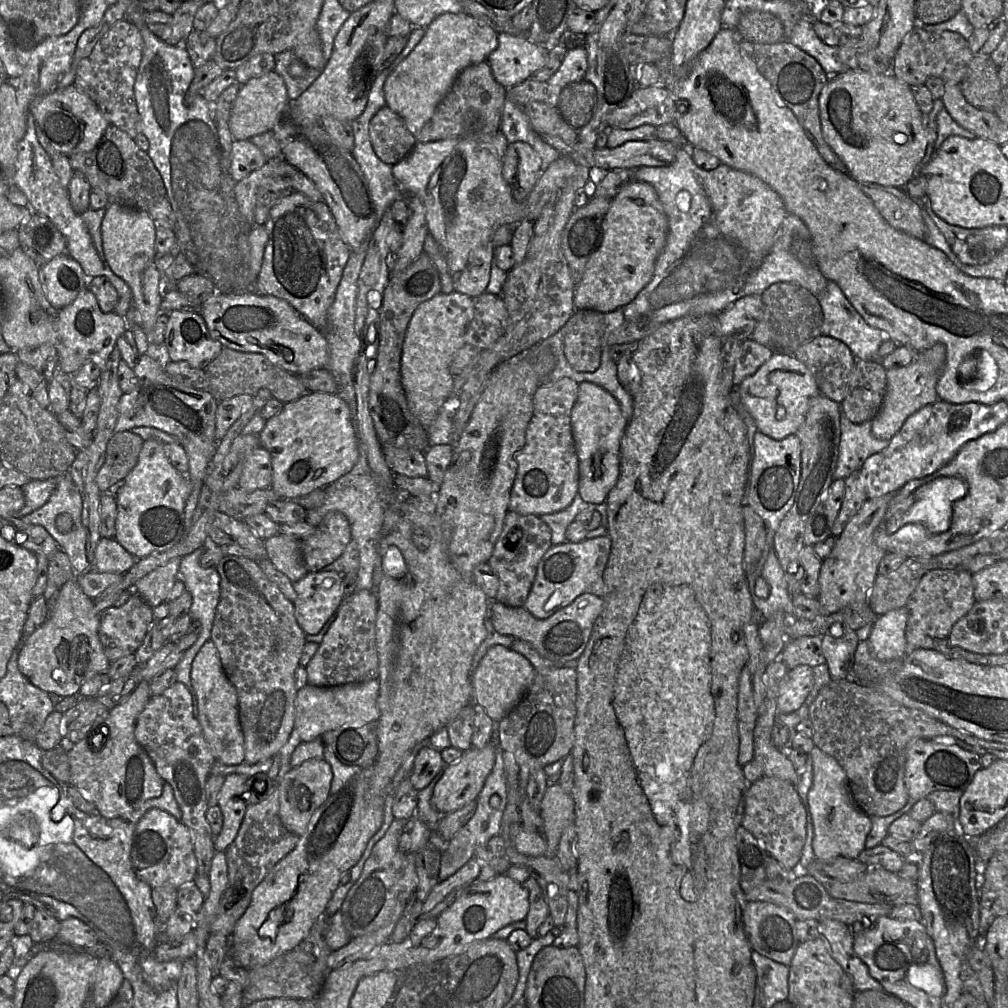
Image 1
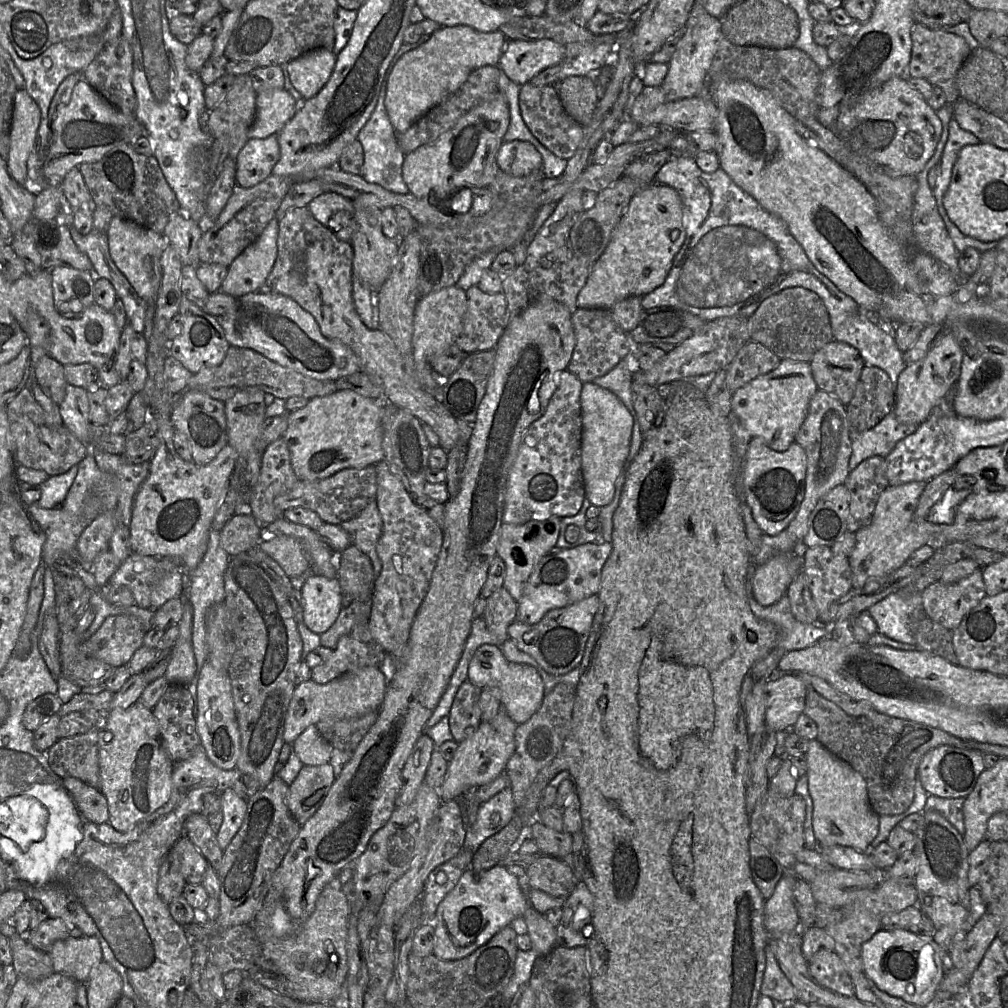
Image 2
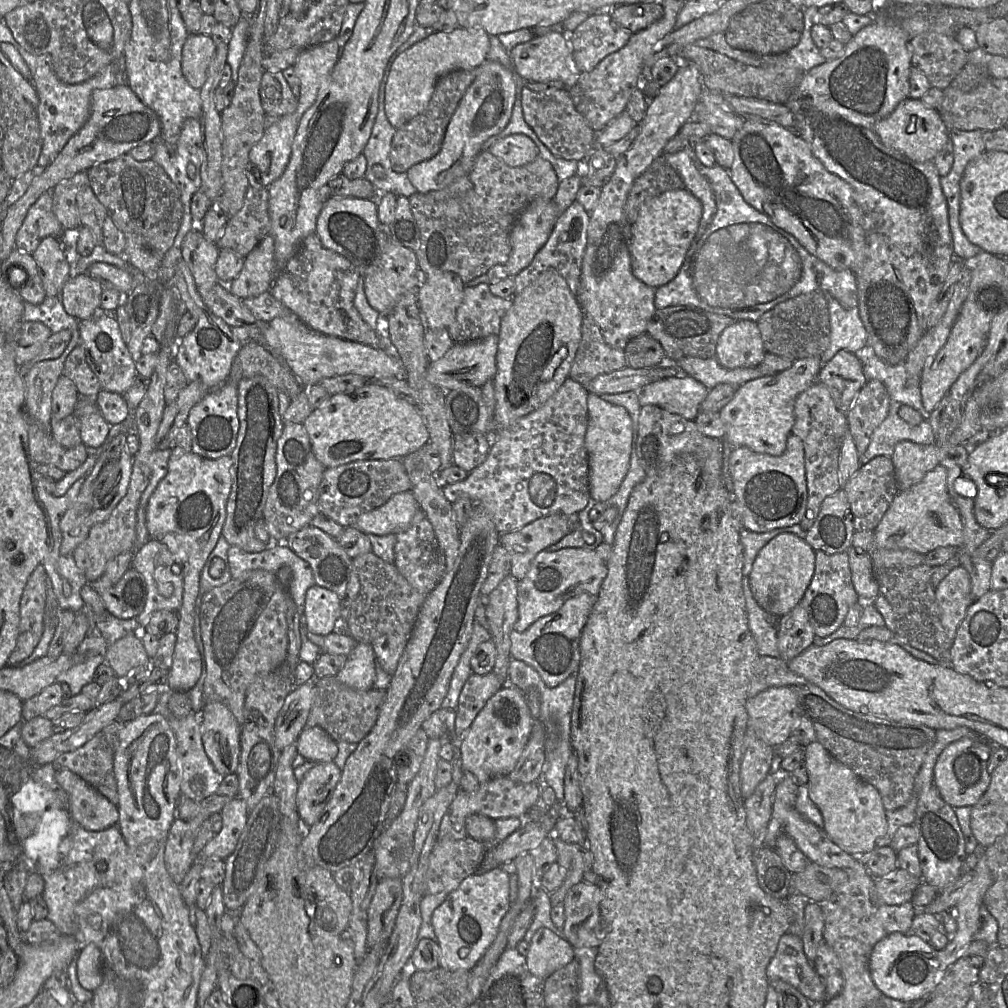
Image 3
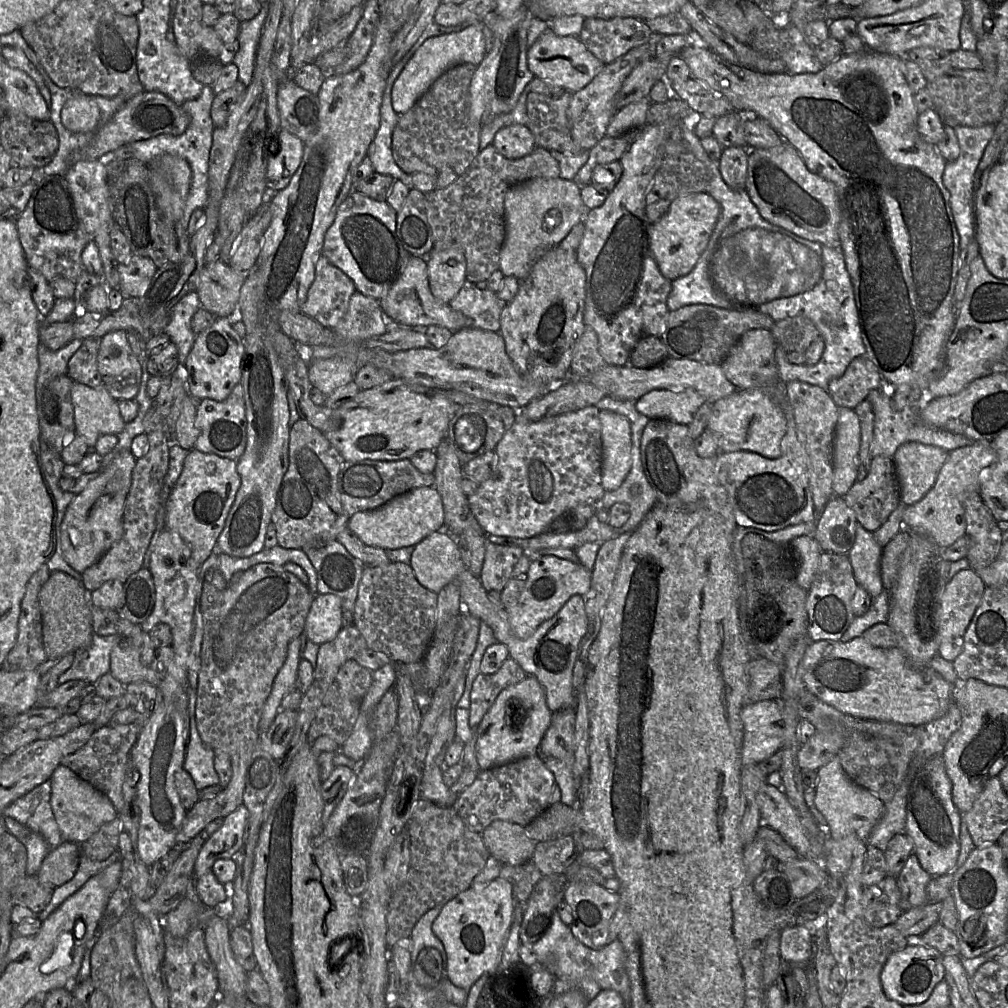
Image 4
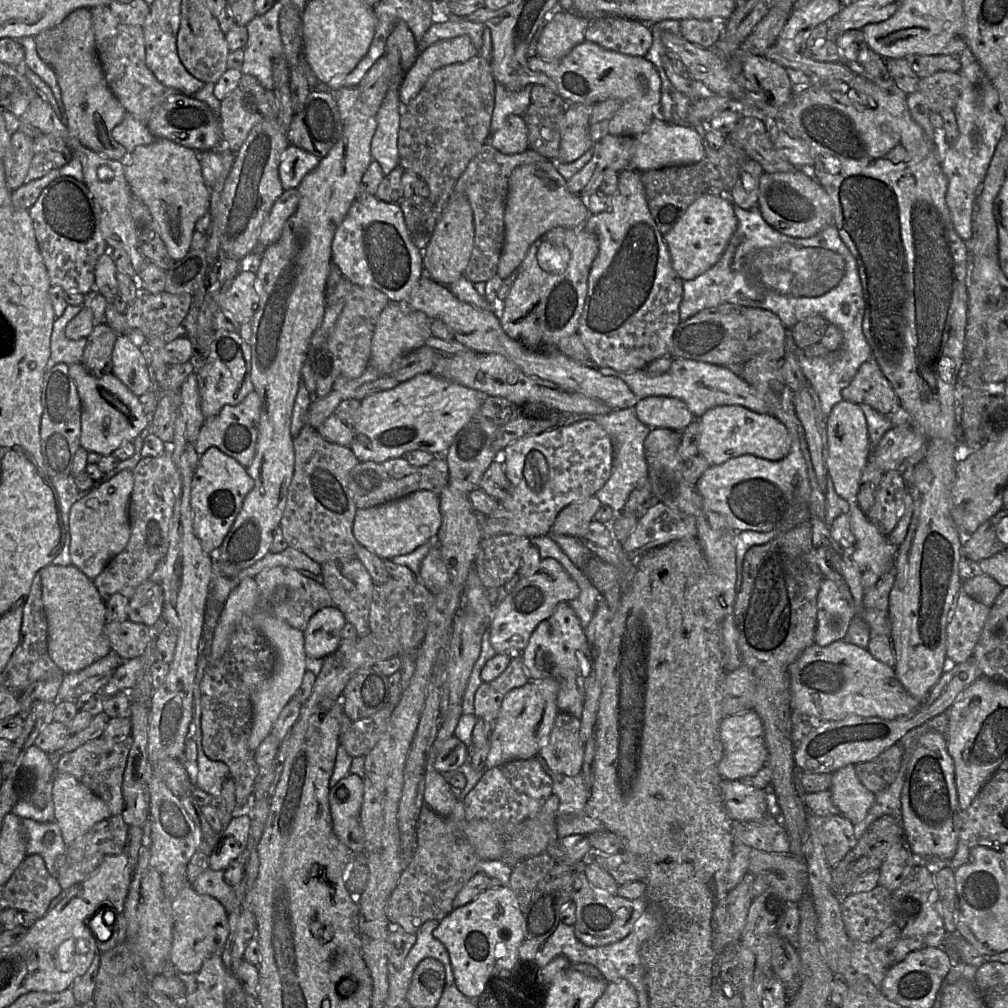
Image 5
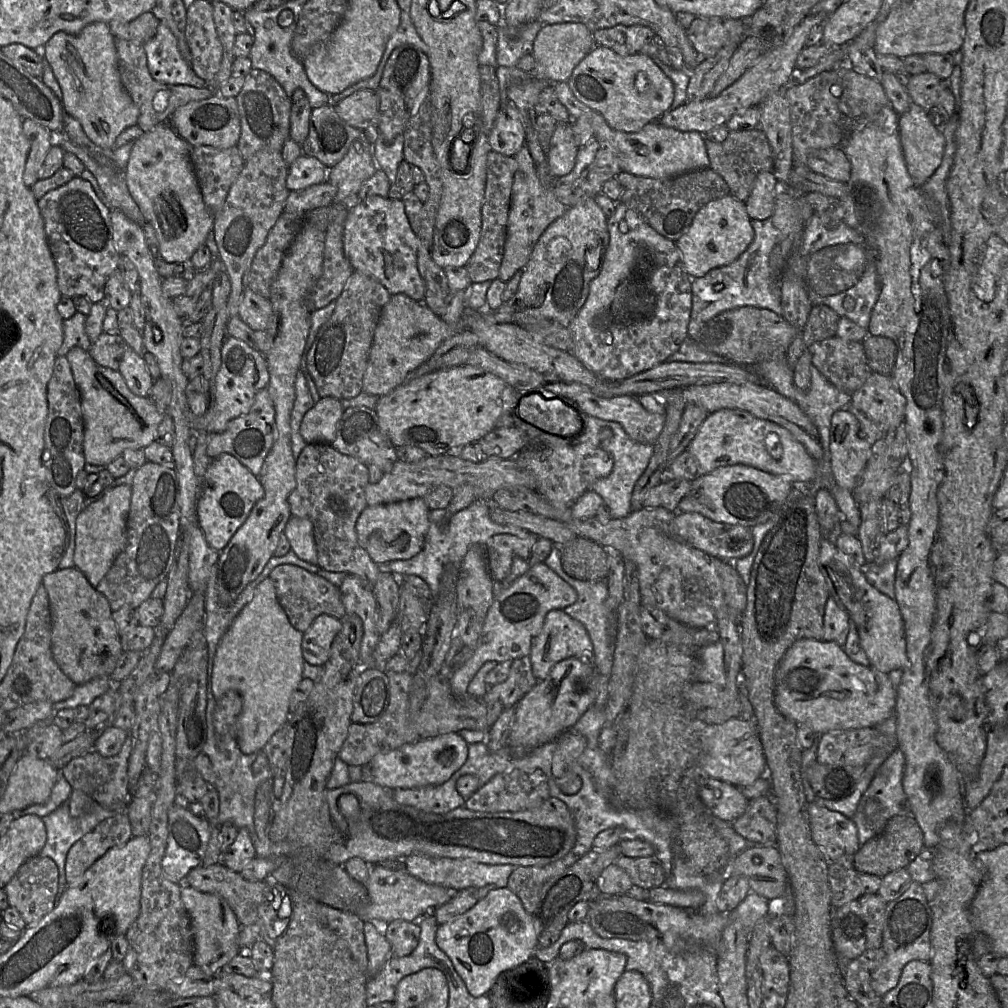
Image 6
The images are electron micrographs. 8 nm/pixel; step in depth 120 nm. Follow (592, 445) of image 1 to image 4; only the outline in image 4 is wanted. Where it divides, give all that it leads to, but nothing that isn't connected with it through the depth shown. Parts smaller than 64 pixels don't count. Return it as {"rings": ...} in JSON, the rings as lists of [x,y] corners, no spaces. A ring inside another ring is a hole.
{"rings":[[[600,410],[602,440],[602,487],[616,490],[631,467],[631,427],[629,420],[616,412]]]}

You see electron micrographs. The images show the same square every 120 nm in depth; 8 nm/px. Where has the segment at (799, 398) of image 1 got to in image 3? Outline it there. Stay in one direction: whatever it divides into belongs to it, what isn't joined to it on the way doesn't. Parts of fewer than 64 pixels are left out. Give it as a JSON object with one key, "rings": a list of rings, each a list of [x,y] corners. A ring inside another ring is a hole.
{"rings":[[[820,356],[797,359],[786,370],[742,384],[732,399],[719,412],[725,425],[724,440],[734,448],[746,447],[758,453],[782,455],[794,424],[797,396],[818,381]]]}

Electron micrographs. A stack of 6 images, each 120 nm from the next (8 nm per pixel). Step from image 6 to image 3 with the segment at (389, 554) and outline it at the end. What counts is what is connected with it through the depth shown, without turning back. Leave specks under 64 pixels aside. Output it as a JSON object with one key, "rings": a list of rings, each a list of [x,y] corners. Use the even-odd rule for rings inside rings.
{"rings":[[[405,491],[390,497],[377,509],[361,514],[353,526],[366,535],[396,535],[410,526],[419,511],[413,493]]]}

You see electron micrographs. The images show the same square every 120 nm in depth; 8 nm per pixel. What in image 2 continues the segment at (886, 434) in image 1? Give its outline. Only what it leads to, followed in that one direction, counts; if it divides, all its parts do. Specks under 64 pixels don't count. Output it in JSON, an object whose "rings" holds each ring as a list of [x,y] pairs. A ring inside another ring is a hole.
{"rings":[[[948,333],[923,358],[906,366],[900,373],[895,387],[893,412],[905,424],[921,424],[933,408],[956,385],[963,359],[962,349],[952,333]]]}

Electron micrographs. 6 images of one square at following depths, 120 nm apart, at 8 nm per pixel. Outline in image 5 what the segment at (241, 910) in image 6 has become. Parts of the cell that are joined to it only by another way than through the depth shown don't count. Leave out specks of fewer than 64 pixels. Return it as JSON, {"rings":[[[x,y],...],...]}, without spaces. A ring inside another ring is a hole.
{"rings":[[[207,868],[192,884],[199,894],[205,894],[217,899],[230,913],[235,907],[235,891],[224,879],[224,870]]]}

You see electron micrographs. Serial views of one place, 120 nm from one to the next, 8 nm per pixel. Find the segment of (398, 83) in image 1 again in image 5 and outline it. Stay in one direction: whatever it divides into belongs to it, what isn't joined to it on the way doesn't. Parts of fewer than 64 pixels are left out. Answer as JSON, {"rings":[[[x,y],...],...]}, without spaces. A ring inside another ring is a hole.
{"rings":[[[468,36],[438,41],[420,52],[399,87],[399,101],[406,106],[423,88],[430,75],[447,65],[465,62],[479,55]]]}

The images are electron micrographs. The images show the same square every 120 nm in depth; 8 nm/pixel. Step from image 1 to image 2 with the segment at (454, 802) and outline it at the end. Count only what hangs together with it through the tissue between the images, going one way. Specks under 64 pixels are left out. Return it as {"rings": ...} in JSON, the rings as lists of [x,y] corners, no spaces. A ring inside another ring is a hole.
{"rings":[[[501,709],[489,721],[480,721],[463,741],[448,764],[442,785],[438,789],[441,800],[458,800],[467,790],[492,782],[504,773],[506,764],[515,751],[515,730],[518,724]]]}

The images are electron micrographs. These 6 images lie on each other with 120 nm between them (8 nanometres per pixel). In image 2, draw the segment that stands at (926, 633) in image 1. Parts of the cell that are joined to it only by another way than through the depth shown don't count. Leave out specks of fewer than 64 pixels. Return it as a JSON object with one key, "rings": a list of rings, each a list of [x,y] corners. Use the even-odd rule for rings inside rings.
{"rings":[[[982,569],[956,583],[933,582],[921,592],[921,596],[927,615],[954,630],[964,616],[987,596]]]}

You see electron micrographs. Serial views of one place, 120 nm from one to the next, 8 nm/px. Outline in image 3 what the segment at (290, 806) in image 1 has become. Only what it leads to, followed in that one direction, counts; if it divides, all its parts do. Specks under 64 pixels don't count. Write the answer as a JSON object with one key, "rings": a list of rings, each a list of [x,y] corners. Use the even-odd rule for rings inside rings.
{"rings":[[[333,761],[316,763],[305,773],[296,795],[297,812],[305,826],[320,819],[341,774],[342,770]]]}

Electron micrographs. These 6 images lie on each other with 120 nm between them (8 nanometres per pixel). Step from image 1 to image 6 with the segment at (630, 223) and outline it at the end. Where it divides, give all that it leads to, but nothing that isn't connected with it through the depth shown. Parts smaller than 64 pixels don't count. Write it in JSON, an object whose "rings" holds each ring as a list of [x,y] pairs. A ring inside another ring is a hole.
{"rings":[[[731,195],[712,200],[695,215],[688,231],[675,243],[683,265],[691,278],[704,276],[710,270],[733,263],[748,248],[754,238],[745,202]]]}

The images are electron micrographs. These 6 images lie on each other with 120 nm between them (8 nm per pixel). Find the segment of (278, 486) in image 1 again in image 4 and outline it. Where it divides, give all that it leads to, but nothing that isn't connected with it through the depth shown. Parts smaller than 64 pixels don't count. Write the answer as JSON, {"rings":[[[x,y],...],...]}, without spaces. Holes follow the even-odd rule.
{"rings":[[[393,379],[374,388],[361,390],[354,398],[337,408],[340,414],[340,426],[334,430],[326,432],[324,435],[328,441],[337,449],[337,451],[341,454],[346,462],[361,460],[397,461],[410,459],[415,453],[421,450],[435,451],[441,441],[444,438],[447,438],[448,426],[455,413],[455,404],[443,394],[431,393],[434,390],[440,389],[430,389],[419,385],[410,385],[401,379]]]}

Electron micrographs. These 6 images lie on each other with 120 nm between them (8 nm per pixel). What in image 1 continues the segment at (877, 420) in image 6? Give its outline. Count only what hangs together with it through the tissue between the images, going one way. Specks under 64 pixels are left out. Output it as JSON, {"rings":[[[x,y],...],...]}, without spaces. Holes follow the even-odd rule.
{"rings":[[[821,335],[801,345],[794,356],[810,370],[819,392],[841,404],[856,360],[849,347],[841,340]]]}

